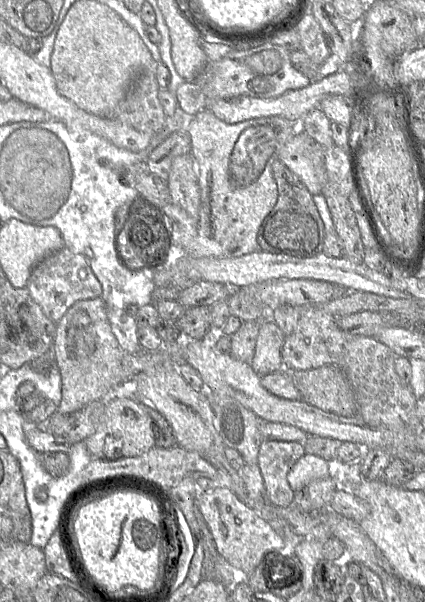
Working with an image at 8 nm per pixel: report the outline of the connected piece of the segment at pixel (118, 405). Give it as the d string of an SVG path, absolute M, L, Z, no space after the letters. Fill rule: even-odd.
M113 399L106 403L103 420L96 432L84 442L92 458L116 460L140 456L155 446L154 421L141 401Z

